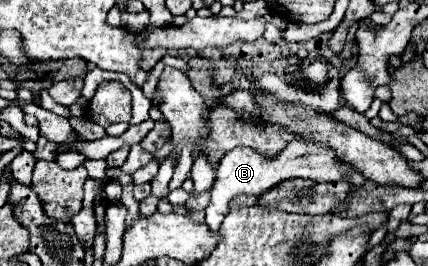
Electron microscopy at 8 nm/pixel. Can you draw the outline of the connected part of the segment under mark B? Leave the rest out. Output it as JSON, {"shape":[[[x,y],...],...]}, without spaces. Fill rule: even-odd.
{"shape":[[[297,138],[289,140],[289,146],[275,158],[263,158],[251,148],[235,148],[225,154],[217,168],[217,180],[211,190],[211,202],[207,206],[206,224],[209,224],[211,232],[217,232],[223,218],[229,214],[229,200],[237,194],[261,194],[273,188],[273,184],[279,184],[281,180],[289,178],[309,178],[317,182],[337,182],[347,180],[347,170],[353,170],[351,166],[339,162],[331,148],[325,148],[321,144],[305,144]]]}

